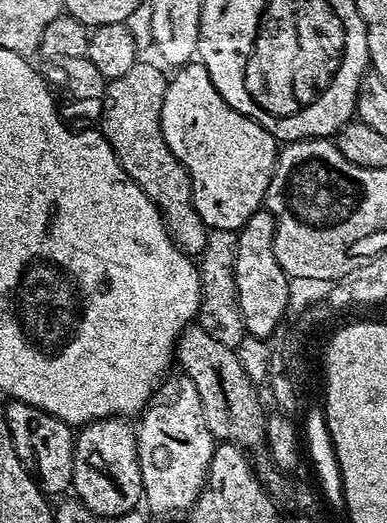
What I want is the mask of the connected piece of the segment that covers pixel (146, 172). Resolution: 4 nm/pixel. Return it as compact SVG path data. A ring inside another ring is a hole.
M139 60L123 76L108 79L99 129L111 144L119 164L123 164L127 176L131 176L131 180L135 180L141 191L161 209L161 217L165 219L173 243L184 254L200 256L210 229L203 224L199 212L195 212L189 174L171 152L161 131L167 74L160 70L160 65L157 66Z

